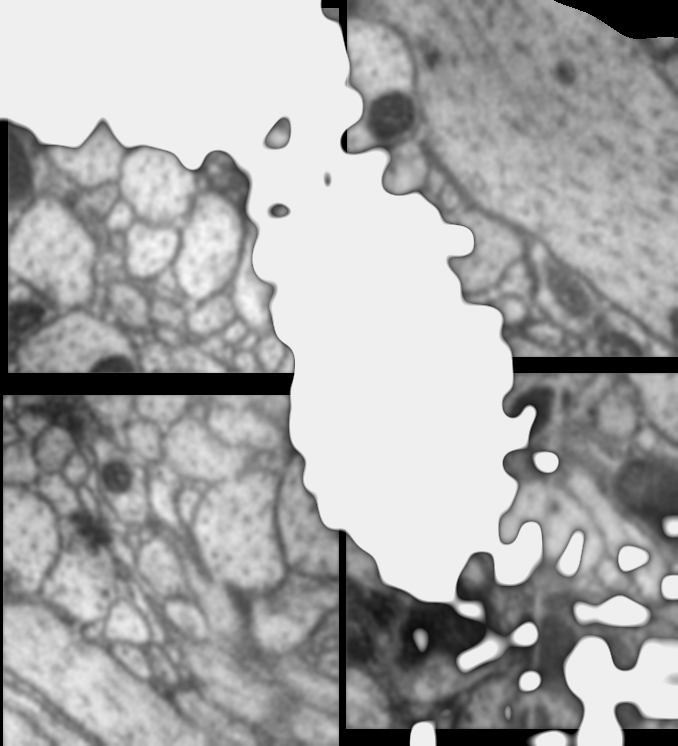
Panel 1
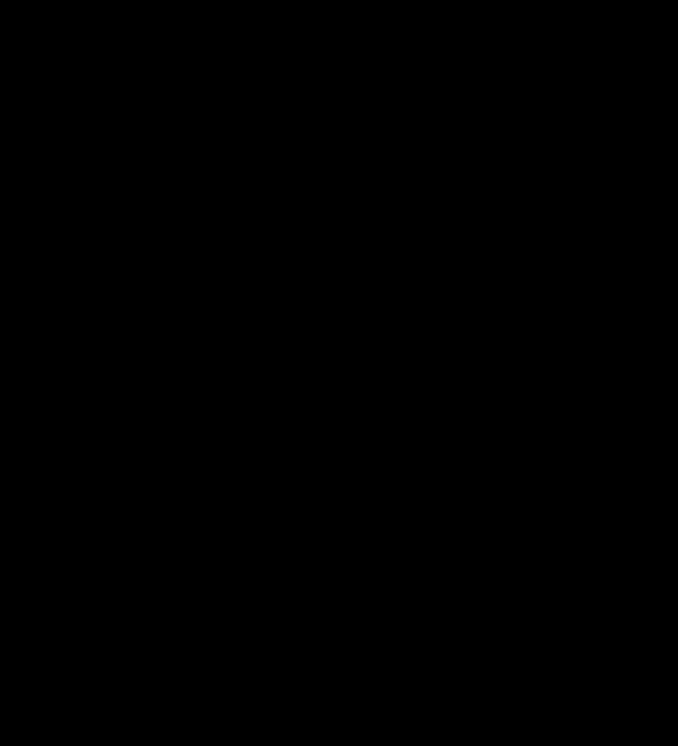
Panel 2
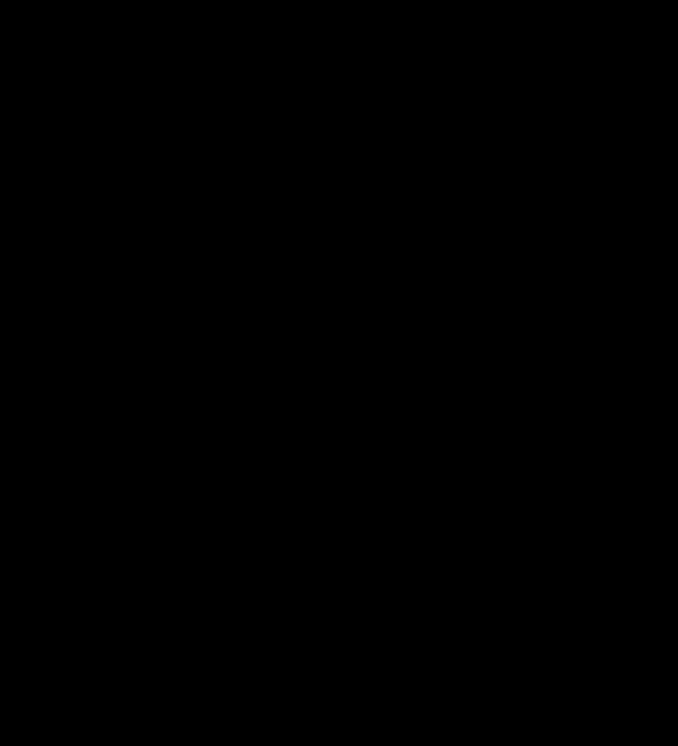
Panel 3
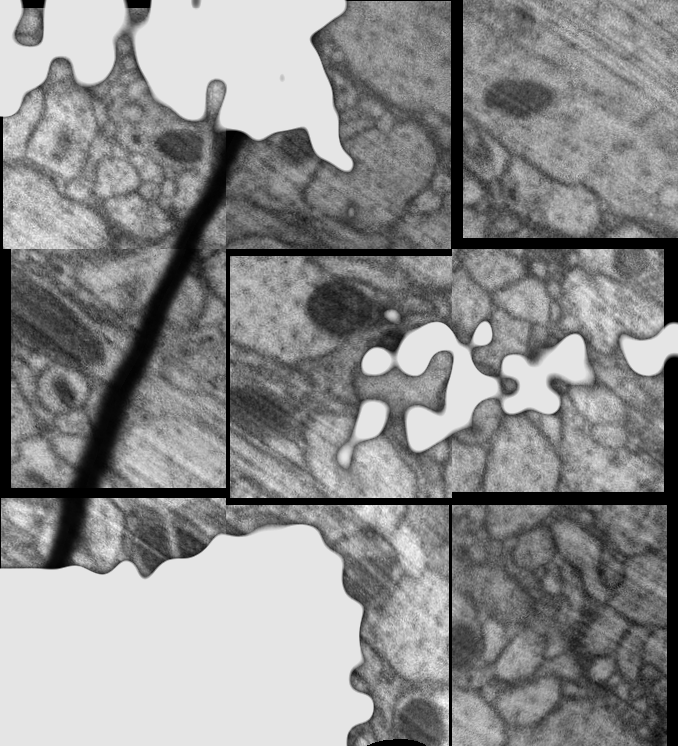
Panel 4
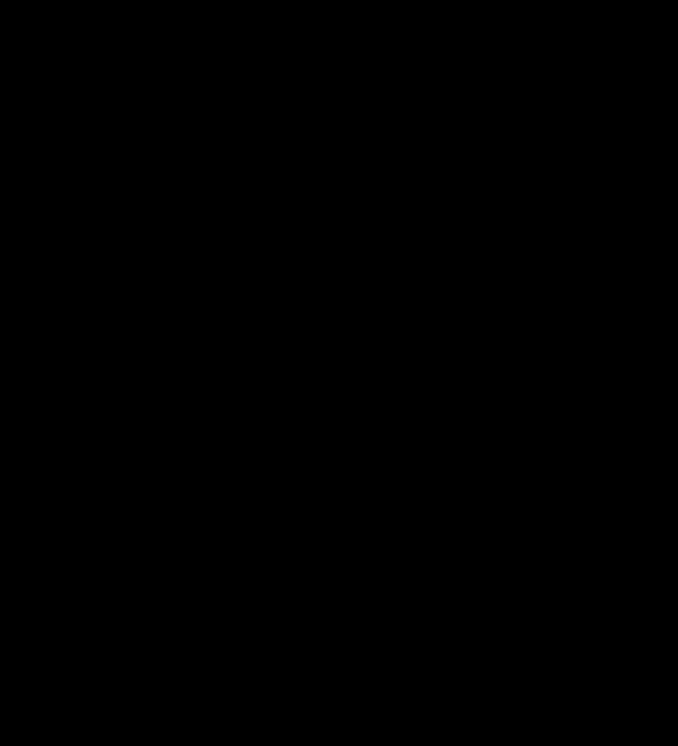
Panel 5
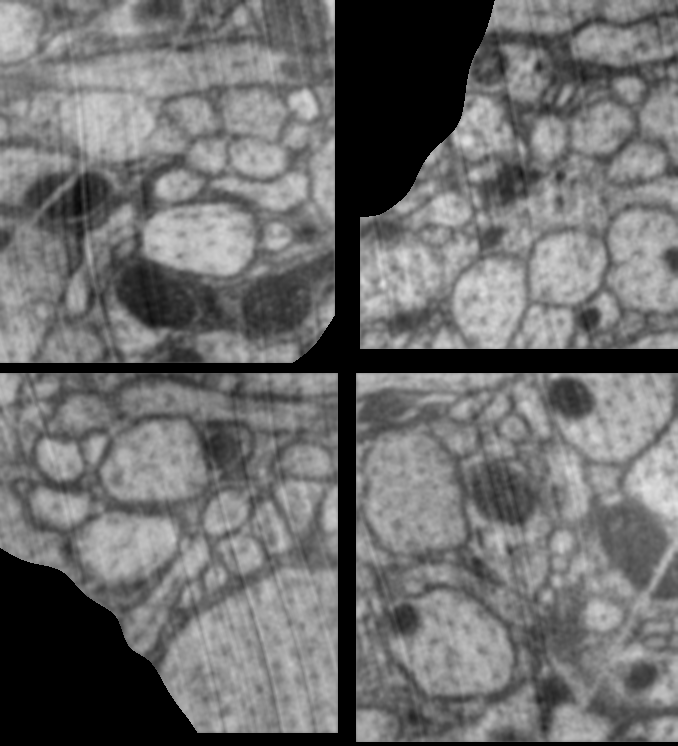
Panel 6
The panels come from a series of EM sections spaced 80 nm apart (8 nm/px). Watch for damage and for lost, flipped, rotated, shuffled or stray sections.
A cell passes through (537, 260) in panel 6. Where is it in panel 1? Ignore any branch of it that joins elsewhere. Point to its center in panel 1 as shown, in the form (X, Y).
(157, 180)

